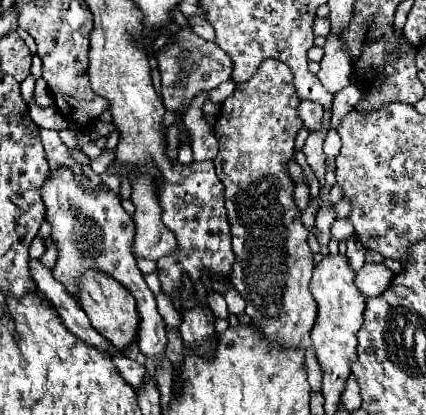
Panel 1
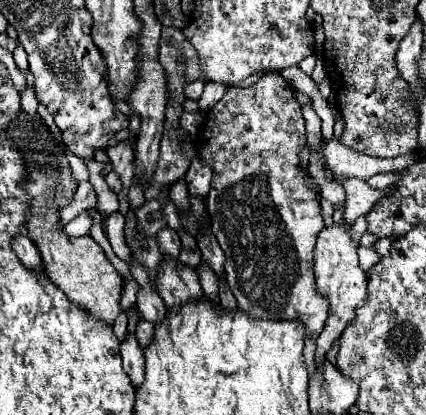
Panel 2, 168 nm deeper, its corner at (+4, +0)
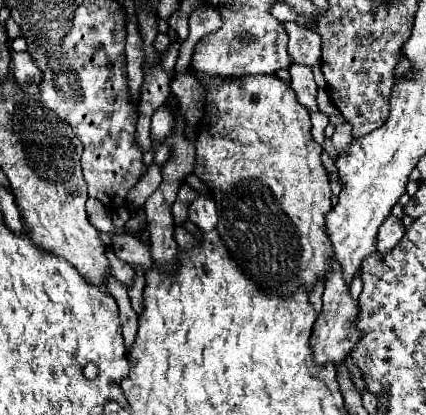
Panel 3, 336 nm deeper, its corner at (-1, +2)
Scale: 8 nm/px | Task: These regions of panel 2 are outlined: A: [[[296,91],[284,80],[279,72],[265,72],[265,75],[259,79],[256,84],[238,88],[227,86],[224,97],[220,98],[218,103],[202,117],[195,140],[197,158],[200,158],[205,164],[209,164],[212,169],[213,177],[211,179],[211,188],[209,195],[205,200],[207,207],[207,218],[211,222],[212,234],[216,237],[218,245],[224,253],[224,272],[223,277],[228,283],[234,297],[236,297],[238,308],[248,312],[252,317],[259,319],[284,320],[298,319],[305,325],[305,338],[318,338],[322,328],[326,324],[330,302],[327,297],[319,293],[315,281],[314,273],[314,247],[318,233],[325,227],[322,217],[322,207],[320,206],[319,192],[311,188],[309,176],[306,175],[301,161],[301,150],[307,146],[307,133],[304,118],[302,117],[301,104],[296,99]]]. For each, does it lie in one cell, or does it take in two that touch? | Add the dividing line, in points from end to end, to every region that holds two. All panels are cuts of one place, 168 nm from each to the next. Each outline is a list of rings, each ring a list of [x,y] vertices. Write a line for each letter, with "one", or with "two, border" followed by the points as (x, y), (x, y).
A: one

